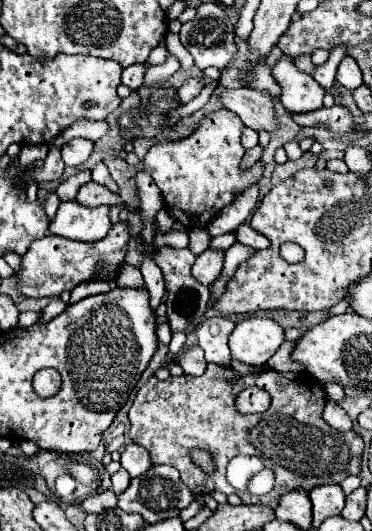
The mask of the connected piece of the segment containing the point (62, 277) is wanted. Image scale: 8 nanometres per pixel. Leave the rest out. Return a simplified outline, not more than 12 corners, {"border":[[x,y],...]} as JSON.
{"border":[[128,225],[82,243],[34,241],[16,275],[28,297],[58,297],[84,281],[114,283]]}

